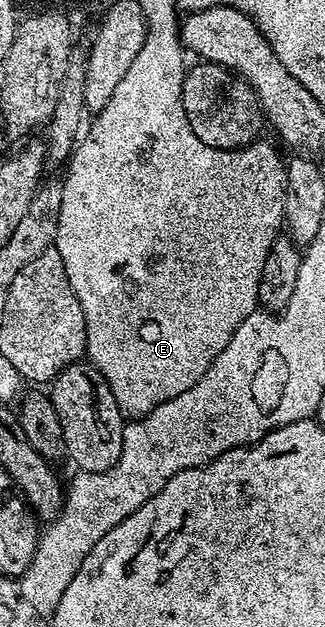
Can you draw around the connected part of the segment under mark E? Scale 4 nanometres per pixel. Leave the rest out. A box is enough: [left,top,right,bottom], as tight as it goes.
[54,62,288,418]

